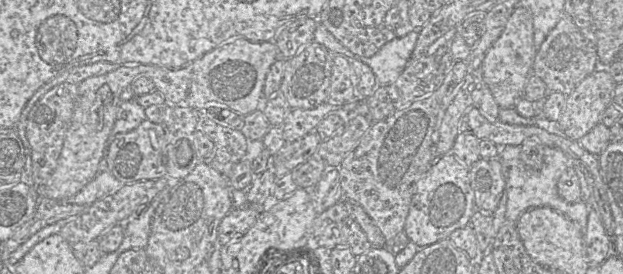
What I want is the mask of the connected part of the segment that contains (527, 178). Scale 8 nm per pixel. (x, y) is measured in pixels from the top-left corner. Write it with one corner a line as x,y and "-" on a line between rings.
507,145
500,147
498,158
503,167
505,190
507,193
507,204
505,222
516,223
523,213
540,207
554,209
553,200
562,199
557,190
557,183
562,173
570,166
573,160
566,156
563,151
552,148
544,148
544,162
540,170
527,168
520,158
521,146

